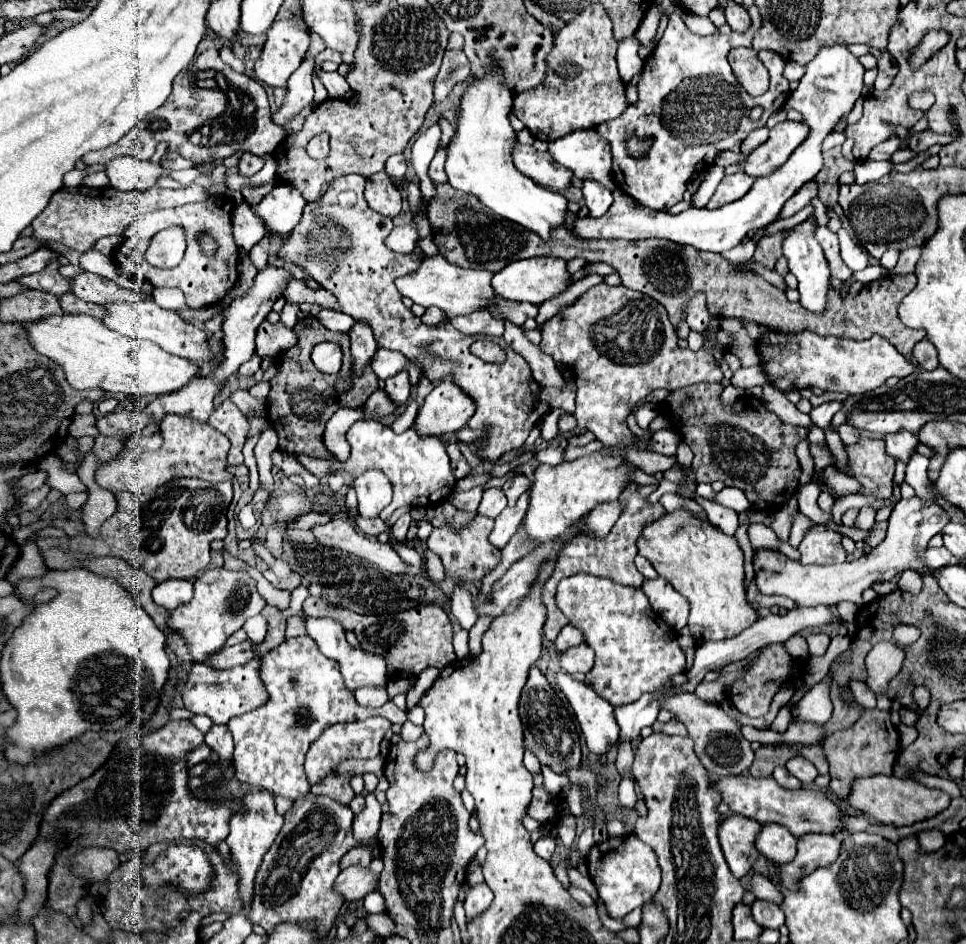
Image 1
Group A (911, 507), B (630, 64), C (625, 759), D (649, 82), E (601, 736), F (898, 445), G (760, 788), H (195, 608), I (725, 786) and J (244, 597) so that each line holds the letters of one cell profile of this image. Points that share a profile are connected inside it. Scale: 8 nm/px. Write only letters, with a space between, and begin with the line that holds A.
A
B
C
D
E
F
G I
H J

